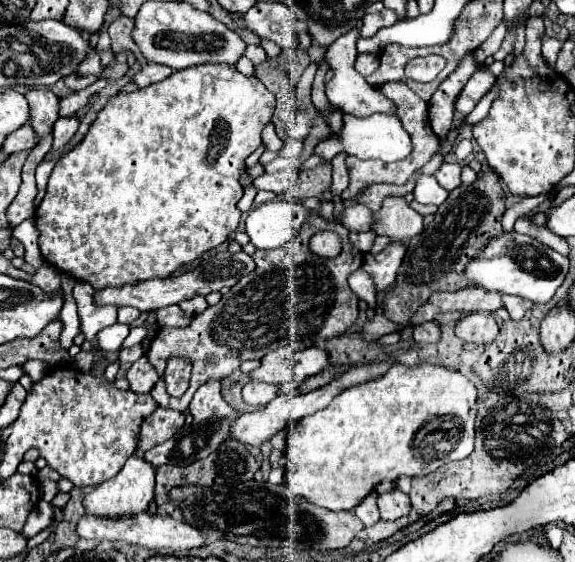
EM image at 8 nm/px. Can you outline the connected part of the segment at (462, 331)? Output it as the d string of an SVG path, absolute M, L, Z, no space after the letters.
M469 313L457 321L455 333L467 343L489 345L495 341L499 333L499 325L497 319L489 313Z

